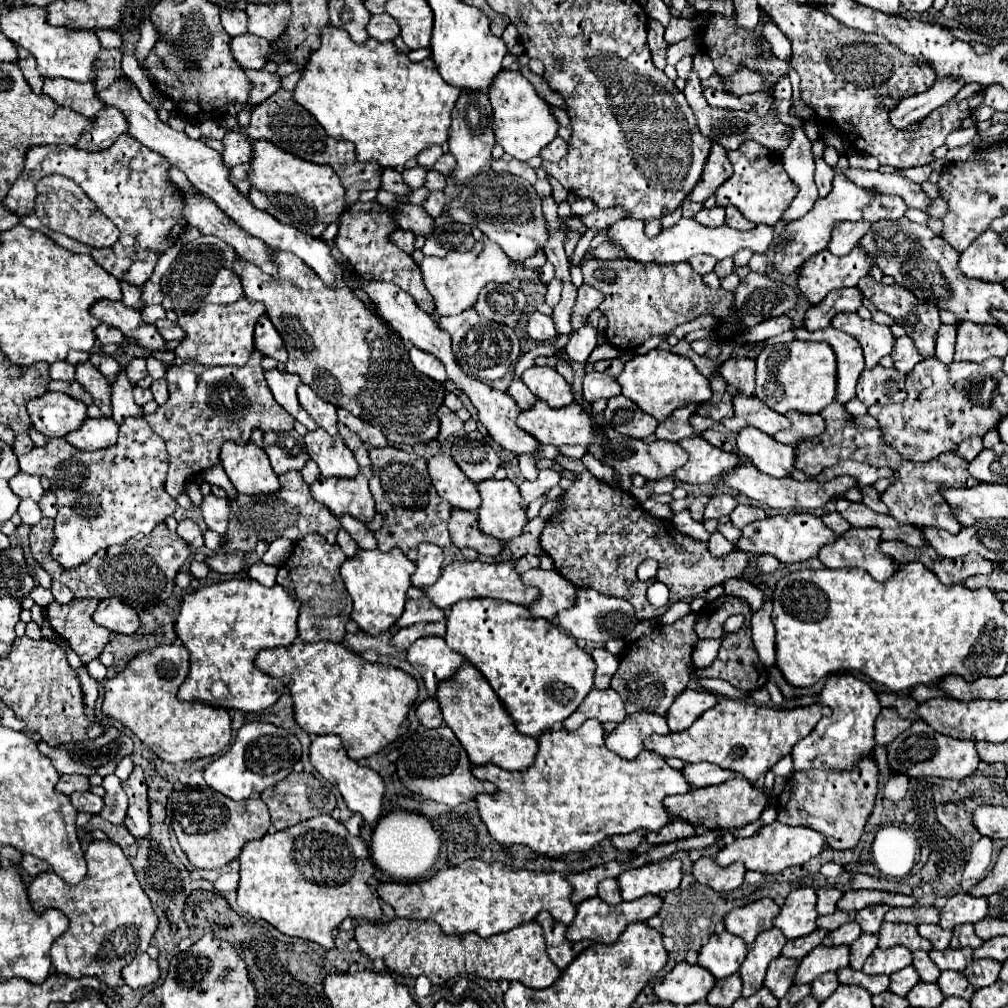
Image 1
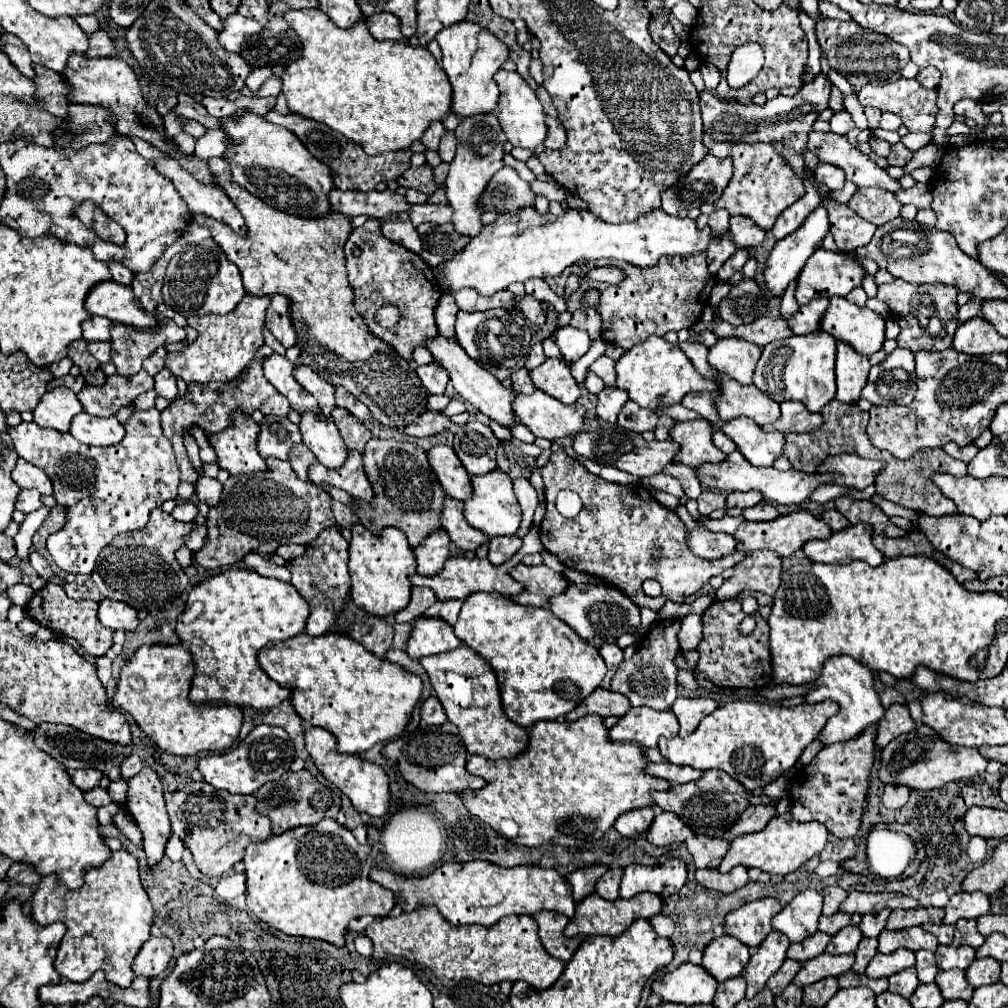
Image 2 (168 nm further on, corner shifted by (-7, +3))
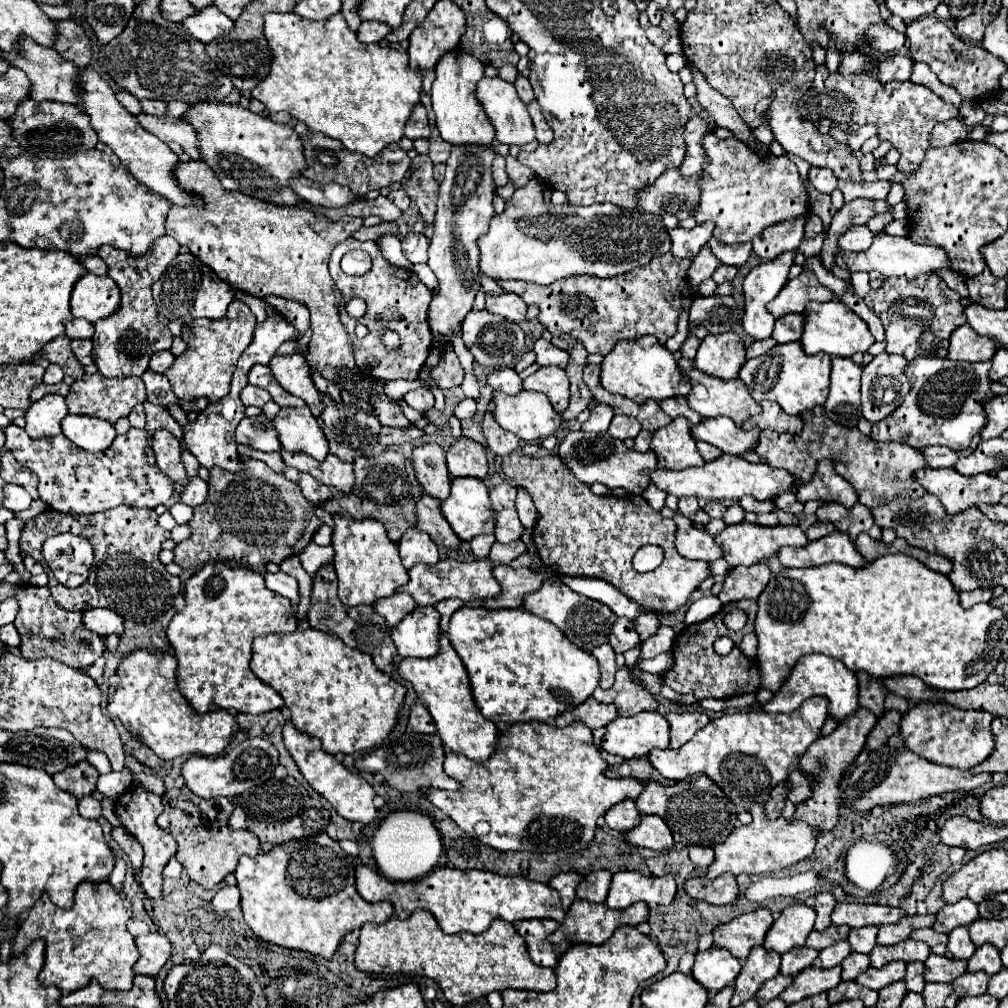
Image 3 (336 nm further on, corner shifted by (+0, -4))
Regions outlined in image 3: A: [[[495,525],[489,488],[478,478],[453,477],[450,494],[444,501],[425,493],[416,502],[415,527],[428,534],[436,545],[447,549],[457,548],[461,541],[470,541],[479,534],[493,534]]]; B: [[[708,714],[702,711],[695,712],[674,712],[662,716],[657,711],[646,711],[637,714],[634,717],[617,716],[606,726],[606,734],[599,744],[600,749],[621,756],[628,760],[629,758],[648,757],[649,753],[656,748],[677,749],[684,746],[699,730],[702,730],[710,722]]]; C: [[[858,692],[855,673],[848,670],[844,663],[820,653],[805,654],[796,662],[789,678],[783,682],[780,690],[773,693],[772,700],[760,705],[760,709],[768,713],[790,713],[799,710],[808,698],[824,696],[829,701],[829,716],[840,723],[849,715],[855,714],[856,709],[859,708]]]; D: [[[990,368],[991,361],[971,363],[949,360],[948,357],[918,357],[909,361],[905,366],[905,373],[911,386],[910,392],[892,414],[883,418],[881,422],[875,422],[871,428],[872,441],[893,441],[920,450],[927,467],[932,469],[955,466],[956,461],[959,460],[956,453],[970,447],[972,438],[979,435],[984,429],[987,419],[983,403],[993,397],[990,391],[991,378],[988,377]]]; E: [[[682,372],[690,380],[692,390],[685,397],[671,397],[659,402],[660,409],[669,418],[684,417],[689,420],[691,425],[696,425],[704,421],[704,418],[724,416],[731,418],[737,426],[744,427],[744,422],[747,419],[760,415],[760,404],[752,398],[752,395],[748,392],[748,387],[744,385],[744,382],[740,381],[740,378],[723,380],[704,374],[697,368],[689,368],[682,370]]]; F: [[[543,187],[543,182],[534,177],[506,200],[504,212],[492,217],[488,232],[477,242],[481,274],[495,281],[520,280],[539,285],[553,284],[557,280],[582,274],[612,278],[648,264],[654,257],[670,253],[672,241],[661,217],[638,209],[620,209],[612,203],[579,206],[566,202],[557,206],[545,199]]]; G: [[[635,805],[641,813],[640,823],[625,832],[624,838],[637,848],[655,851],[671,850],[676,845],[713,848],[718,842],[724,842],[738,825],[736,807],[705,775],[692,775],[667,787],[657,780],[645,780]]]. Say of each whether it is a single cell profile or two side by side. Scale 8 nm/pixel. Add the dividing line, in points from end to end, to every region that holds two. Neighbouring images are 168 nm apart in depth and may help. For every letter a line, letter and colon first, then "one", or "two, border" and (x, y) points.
A: two, border (441, 501), (439, 511), (460, 541)
B: two, border (665, 716), (669, 727), (668, 747)
C: one
D: two, border (920, 450), (928, 445), (938, 444), (945, 445), (956, 452)
E: two, border (685, 397), (685, 401), (704, 417)
F: one
G: two, border (641, 815), (644, 813), (658, 815), (665, 822), (676, 844)

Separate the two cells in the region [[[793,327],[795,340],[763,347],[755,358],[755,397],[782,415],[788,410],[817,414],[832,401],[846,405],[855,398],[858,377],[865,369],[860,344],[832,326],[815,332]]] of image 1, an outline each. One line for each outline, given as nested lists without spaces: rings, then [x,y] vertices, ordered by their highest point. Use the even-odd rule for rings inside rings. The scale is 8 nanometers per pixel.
[[[793,326],[796,339],[802,341],[825,342],[836,355],[836,396],[835,402],[846,405],[856,396],[858,377],[865,369],[865,359],[860,344],[854,337],[832,326],[810,332]]]
[[[799,339],[763,347],[755,358],[755,397],[784,415],[788,410],[817,414],[836,396],[836,355],[825,342]]]

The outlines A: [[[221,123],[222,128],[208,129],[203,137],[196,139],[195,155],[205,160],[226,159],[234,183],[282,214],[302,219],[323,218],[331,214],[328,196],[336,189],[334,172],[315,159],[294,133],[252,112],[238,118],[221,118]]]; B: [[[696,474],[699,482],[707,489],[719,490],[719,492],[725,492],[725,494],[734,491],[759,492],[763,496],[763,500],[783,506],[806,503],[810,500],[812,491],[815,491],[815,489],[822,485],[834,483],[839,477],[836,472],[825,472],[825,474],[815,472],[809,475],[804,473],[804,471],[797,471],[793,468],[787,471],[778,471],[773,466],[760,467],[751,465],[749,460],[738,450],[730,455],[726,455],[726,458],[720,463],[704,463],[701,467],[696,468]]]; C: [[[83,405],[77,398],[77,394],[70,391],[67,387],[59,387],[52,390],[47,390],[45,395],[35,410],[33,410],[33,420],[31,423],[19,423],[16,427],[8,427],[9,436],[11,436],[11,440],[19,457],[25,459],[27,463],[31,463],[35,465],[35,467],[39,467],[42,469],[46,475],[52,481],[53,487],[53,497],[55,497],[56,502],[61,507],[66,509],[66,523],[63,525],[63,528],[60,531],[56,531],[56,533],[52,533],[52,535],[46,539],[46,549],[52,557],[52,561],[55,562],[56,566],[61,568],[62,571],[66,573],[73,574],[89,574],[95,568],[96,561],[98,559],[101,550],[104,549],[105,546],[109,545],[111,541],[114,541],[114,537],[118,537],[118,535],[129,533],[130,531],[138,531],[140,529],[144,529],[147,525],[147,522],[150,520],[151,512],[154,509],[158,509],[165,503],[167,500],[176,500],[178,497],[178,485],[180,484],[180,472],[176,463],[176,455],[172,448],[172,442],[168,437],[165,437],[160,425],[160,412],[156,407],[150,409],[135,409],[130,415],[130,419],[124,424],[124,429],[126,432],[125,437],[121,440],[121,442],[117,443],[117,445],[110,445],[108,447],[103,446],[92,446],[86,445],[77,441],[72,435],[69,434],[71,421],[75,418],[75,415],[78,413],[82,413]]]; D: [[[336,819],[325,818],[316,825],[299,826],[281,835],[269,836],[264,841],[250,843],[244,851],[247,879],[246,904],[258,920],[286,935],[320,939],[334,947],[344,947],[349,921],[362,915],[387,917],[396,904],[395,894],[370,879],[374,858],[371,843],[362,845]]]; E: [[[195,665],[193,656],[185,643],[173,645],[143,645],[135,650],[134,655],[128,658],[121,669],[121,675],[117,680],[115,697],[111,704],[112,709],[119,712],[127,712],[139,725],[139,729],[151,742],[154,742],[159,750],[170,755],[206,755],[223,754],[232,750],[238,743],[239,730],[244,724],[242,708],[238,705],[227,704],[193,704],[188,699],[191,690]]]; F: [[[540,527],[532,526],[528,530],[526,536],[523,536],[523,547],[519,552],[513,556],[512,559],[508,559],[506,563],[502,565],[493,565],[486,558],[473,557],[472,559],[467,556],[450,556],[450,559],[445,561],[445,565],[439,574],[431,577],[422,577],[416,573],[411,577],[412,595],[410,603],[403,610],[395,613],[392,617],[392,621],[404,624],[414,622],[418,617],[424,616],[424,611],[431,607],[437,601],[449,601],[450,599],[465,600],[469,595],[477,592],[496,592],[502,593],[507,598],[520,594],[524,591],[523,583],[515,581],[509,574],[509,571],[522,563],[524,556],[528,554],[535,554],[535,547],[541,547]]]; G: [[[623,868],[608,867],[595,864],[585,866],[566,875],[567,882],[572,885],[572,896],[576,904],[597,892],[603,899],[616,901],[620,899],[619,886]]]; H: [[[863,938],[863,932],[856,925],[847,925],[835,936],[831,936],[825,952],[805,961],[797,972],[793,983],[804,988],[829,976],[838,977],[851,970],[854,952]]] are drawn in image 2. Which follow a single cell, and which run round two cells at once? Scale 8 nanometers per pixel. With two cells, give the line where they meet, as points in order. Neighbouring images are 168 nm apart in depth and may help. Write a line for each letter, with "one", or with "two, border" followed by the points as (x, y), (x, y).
A: two, border (221, 130), (227, 134), (231, 141), (231, 146), (223, 154), (224, 157)
B: one
C: two, border (32, 422), (36, 422), (42, 427), (67, 432)
D: one
E: one
F: two, border (414, 587), (417, 585), (426, 586), (434, 593), (438, 600)
G: two, border (609, 867), (596, 881), (594, 885), (595, 891)
H: two, border (825, 952), (831, 954), (853, 953)

